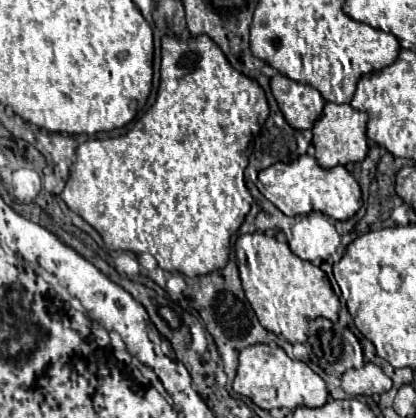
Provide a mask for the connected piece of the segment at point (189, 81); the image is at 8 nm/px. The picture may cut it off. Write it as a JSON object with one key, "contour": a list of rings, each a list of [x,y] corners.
{"contour":[[[198,35],[198,37],[190,37],[186,43],[182,43],[178,37],[164,37],[162,39],[160,87],[158,87],[156,103],[142,115],[142,119],[138,119],[134,123],[134,127],[126,135],[114,137],[114,139],[86,141],[86,143],[78,145],[76,163],[72,167],[70,179],[64,187],[64,191],[60,193],[60,197],[74,213],[78,213],[84,221],[88,221],[100,233],[100,237],[104,239],[104,245],[108,249],[132,251],[136,255],[150,253],[156,259],[160,269],[178,271],[186,277],[198,277],[198,275],[218,271],[228,263],[230,235],[234,231],[238,231],[238,227],[242,225],[244,217],[248,215],[248,211],[252,207],[252,195],[248,193],[248,189],[244,185],[244,169],[248,165],[248,145],[250,145],[252,137],[260,131],[260,121],[266,121],[266,117],[268,117],[268,101],[266,101],[266,95],[260,89],[260,85],[254,79],[248,79],[246,75],[232,69],[228,59],[224,57],[222,49],[210,37]]]}

